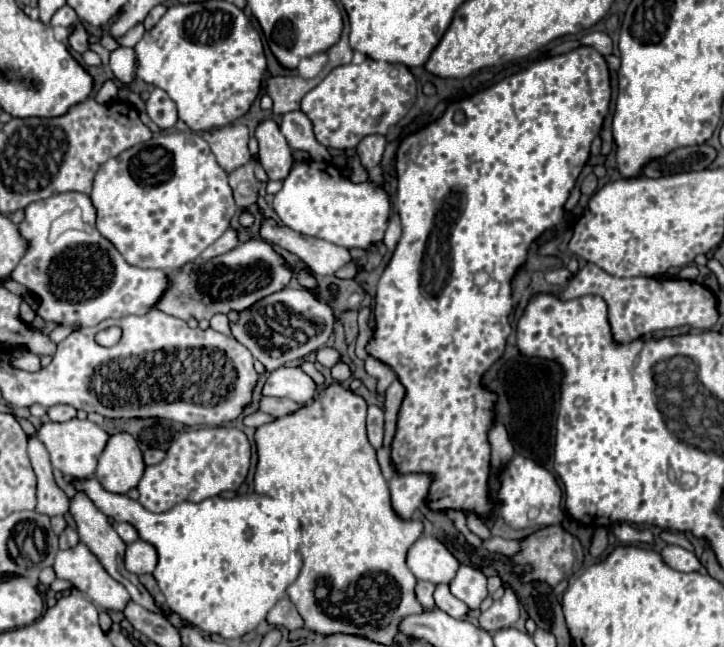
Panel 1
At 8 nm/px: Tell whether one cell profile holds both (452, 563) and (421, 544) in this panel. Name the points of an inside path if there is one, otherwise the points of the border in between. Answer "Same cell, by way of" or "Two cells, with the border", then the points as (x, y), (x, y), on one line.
Same cell, by way of (442, 549)

